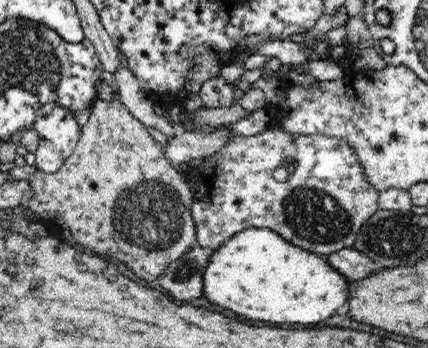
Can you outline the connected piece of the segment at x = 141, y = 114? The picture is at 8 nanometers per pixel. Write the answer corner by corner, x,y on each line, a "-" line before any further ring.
119,47
117,53
120,69
115,77
119,87
120,102
135,119
138,119
146,127
155,127
163,133
163,136
173,136
178,129
170,125
165,117
157,118
153,109
154,101
148,96
146,90
140,87
139,81
129,70
127,58
119,50

